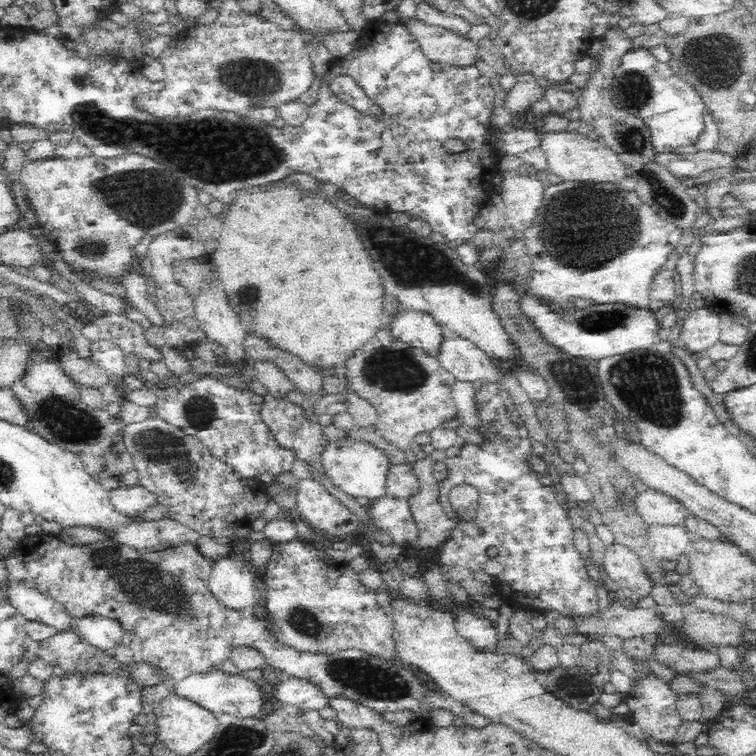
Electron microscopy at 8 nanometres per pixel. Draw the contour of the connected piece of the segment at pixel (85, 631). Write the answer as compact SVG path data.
M90 615L77 618L76 623L83 641L99 650L115 650L126 640L127 632L113 618Z

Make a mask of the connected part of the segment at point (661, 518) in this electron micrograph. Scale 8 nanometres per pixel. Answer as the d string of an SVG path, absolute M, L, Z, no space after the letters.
M648 489L636 492L634 507L647 525L684 524L691 512L672 496Z

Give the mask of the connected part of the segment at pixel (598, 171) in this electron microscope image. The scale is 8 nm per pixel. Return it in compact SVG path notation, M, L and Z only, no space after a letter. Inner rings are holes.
M544 132L541 149L547 159L548 171L563 182L619 183L627 177L626 169L614 150L606 147L599 139L594 140L575 132Z

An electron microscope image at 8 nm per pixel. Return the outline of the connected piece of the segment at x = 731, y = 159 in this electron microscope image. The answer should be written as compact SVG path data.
M699 151L698 154L674 154L674 152L658 153L656 163L670 170L678 179L697 178L701 173L714 168L733 168L737 166L737 158L732 154L720 151Z

